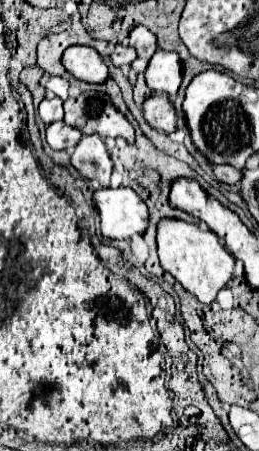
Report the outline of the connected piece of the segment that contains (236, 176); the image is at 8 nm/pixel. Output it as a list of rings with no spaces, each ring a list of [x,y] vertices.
[[[215,165],[213,167],[213,173],[225,185],[237,185],[241,181],[241,177],[243,177],[243,173],[239,169],[229,167],[229,165]]]

